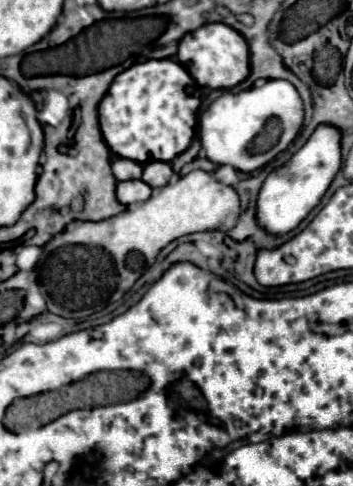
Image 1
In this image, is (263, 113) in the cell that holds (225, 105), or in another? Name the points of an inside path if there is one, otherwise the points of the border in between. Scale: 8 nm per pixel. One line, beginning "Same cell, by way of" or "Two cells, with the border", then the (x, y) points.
Same cell, by way of (244, 107)

